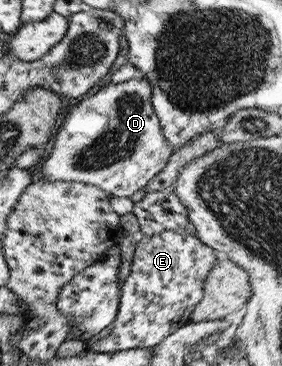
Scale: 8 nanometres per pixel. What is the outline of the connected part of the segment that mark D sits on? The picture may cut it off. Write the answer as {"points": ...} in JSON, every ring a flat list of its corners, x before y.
{"points":[[142,76,108,84,93,94,70,107,62,116,54,148,41,163,42,180,80,182,103,189,110,198,130,197,160,173,174,152,174,147,164,137,159,117,151,105,152,85]]}

